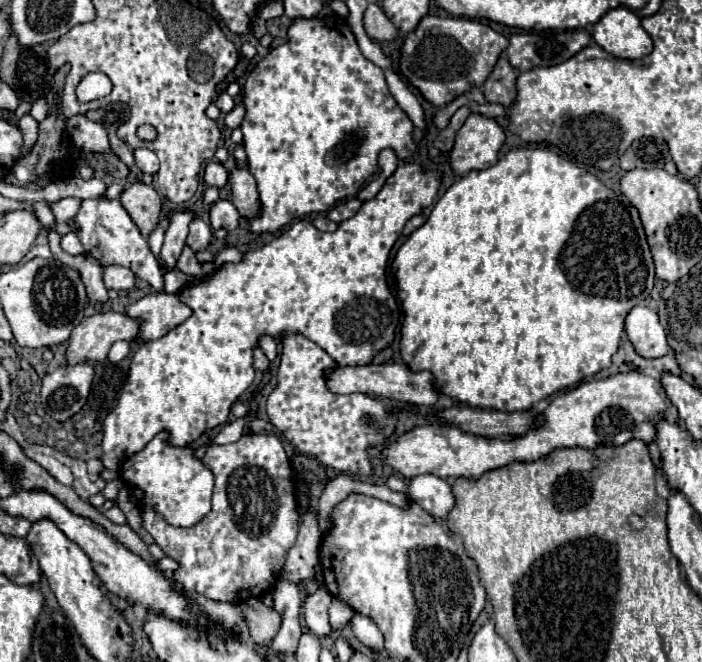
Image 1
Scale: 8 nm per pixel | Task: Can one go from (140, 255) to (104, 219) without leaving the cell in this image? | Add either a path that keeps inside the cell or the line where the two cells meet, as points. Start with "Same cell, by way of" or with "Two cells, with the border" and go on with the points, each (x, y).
Same cell, by way of (135, 258), (132, 250)

